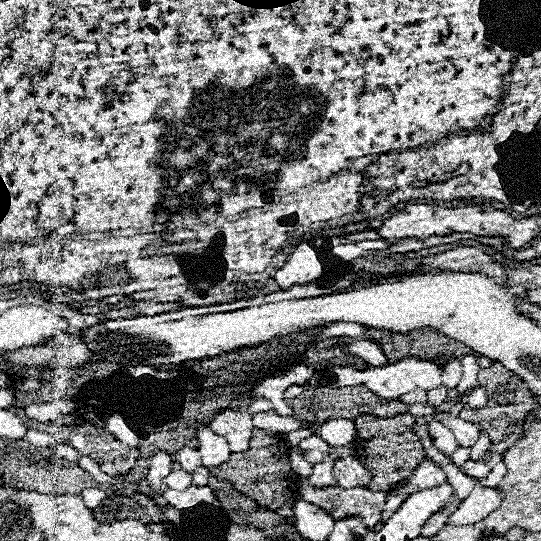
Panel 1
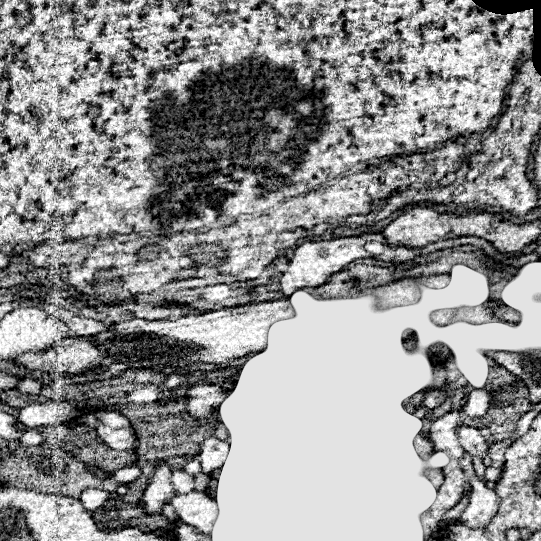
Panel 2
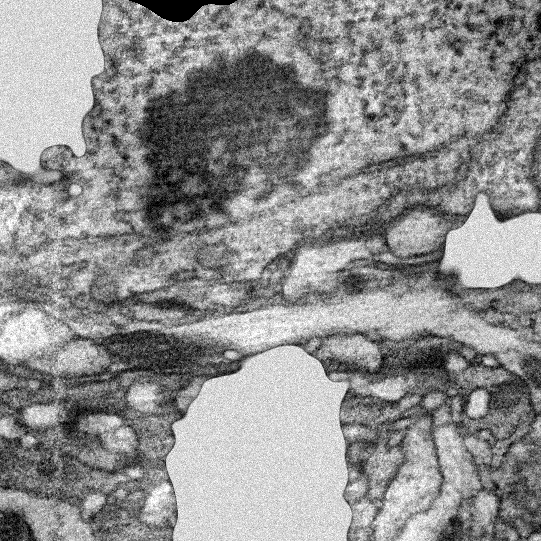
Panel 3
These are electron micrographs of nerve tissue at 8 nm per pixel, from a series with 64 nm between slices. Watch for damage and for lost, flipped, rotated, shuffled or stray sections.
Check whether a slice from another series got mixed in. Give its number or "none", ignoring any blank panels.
none

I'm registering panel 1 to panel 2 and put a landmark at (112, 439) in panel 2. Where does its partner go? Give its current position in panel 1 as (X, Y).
(112, 439)

